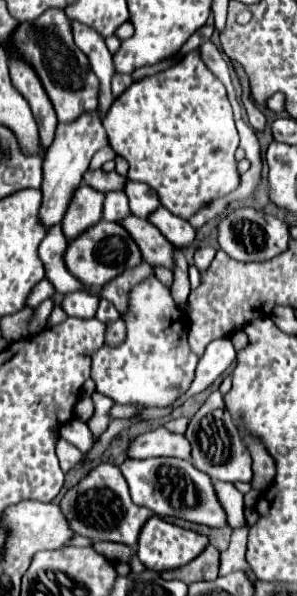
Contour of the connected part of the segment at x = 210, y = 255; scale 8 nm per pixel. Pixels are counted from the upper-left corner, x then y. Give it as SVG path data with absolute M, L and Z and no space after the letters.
M201 247L195 253L195 267L199 271L207 271L207 267L211 265L213 259L215 259L215 249L213 247Z

